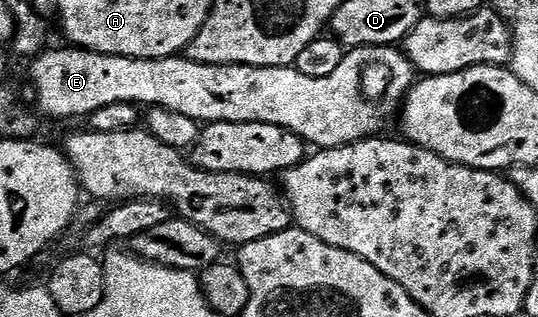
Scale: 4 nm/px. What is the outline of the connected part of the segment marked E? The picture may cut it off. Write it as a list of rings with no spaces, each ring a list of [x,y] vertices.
[[[367,45],[357,49],[348,49],[342,59],[342,64],[333,71],[331,75],[326,75],[326,79],[314,79],[310,75],[302,75],[294,67],[254,67],[253,65],[207,65],[193,61],[187,55],[177,55],[175,57],[155,57],[154,59],[138,59],[137,57],[119,57],[109,53],[95,53],[89,49],[79,47],[67,47],[68,49],[53,49],[48,47],[37,57],[31,58],[28,69],[28,77],[32,80],[32,89],[36,92],[36,105],[48,117],[80,117],[86,119],[94,111],[102,107],[110,107],[110,103],[126,103],[127,105],[139,105],[141,107],[157,107],[160,109],[169,109],[172,113],[186,115],[190,119],[213,125],[214,123],[266,123],[274,127],[289,129],[294,135],[298,135],[309,146],[317,150],[333,149],[349,145],[355,141],[365,141],[368,137],[375,137],[383,134],[384,128],[388,125],[388,120],[395,118],[399,114],[405,97],[409,89],[412,88],[417,80],[417,70],[413,68],[410,59],[404,54],[403,48],[395,45]]]

